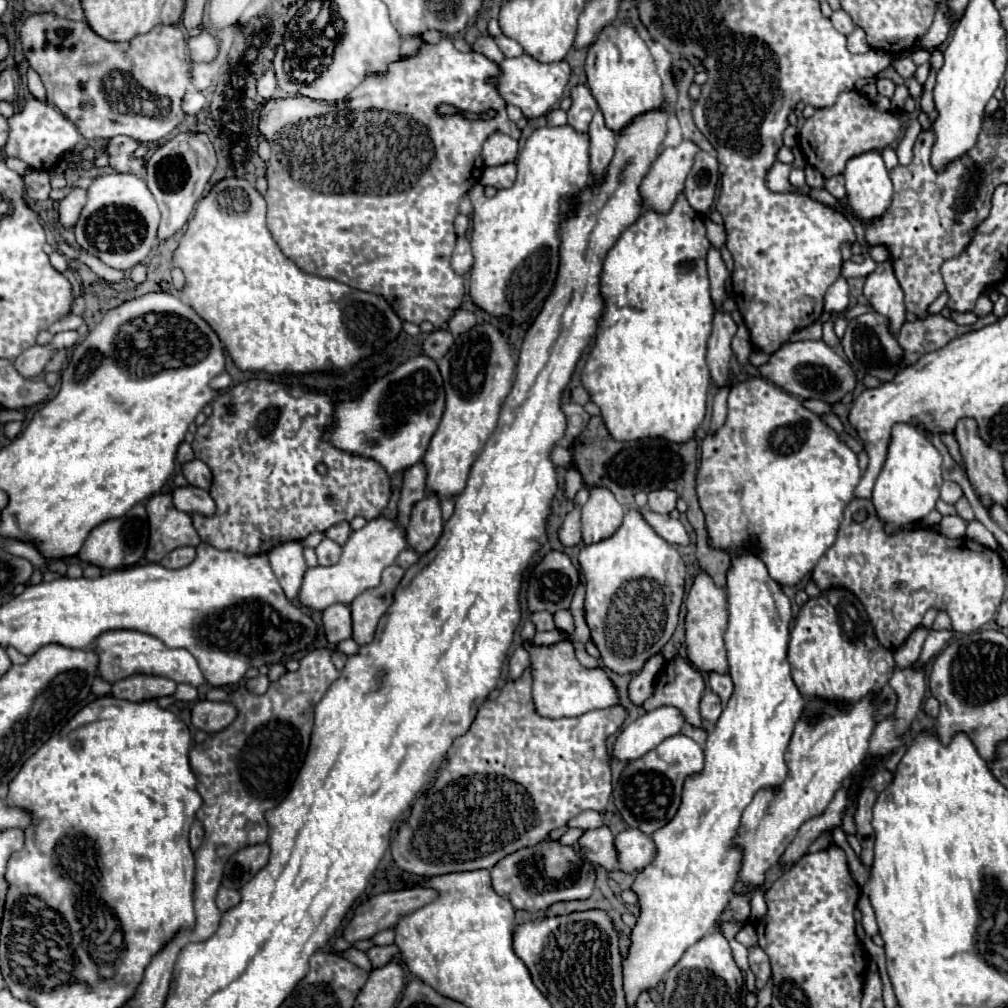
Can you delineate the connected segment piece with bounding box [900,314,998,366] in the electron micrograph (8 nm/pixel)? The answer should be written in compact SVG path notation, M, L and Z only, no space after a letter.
M932 314L932 316L928 316L926 320L904 322L904 326L902 326L902 330L900 330L900 344L902 344L904 352L906 352L906 364L902 364L902 366L916 364L916 362L920 360L920 356L924 356L924 354L928 354L928 352L934 352L934 350L940 350L940 348L946 346L950 340L954 340L954 338L966 334L966 332L980 330L980 328L984 328L984 326L988 326L988 324L994 324L996 320L998 320L998 318L996 318L994 314L988 314L988 316L978 318L978 322L972 324L972 326L958 326L954 320L946 320L946 318L942 318L940 314Z

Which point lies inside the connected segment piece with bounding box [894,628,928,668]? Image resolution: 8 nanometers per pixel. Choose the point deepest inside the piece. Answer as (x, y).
(909, 651)

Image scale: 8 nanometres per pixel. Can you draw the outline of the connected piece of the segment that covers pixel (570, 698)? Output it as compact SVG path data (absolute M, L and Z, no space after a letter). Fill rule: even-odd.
M526 642L526 648L532 656L534 672L534 704L540 716L546 718L564 718L564 716L582 716L592 710L602 710L616 706L620 702L618 690L604 668L586 668L578 662L572 642L558 642L548 648L534 646Z

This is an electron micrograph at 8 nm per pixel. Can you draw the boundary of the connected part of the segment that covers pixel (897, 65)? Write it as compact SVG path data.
M898 58L898 60L892 60L890 64L902 78L912 78L914 76L914 70L916 70L916 64L912 62L912 58Z

